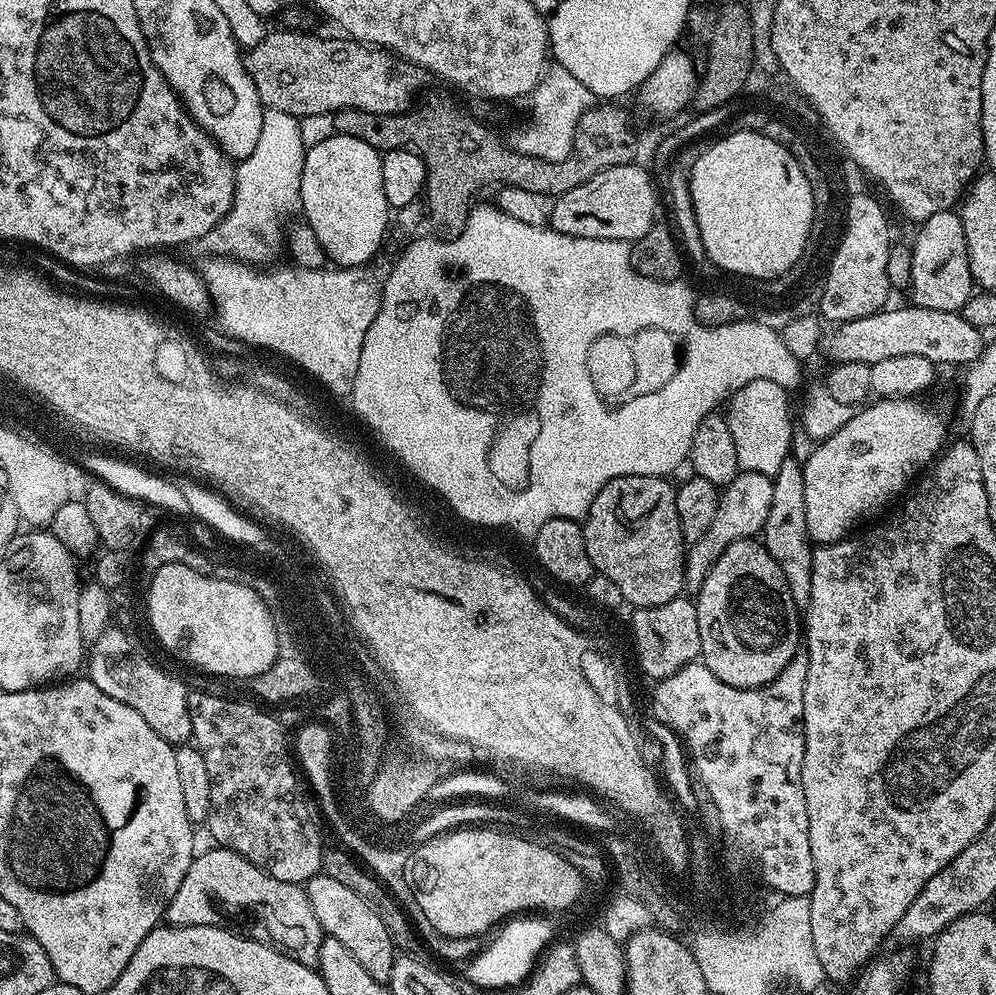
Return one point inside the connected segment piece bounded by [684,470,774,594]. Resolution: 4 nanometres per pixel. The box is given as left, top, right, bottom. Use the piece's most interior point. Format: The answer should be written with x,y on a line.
744,502

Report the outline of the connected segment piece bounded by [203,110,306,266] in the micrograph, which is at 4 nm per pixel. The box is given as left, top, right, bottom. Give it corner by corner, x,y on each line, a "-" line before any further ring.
265,111
256,152
236,164
234,202
222,222
203,238
209,253
264,266
260,264
282,252
286,225
300,212
300,183
306,151
300,123
290,114

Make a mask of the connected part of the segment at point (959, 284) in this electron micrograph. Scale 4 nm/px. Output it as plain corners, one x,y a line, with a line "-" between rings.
956,210
939,212
926,218
916,232
916,241
911,241
912,261
910,282
906,289
912,295
911,303
926,310
960,312
974,295
974,281
970,274
970,258
966,230
962,230
960,213

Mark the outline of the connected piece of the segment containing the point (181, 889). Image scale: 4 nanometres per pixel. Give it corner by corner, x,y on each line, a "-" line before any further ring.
211,847
193,855
190,870
186,870
182,886
178,886
178,894
170,898
168,909
164,911
164,920
174,928
211,924
217,919
212,900
221,900
228,908
249,908
260,919
265,932
263,935
275,947
298,962
309,966
319,965
320,947
326,933
318,918
314,918
314,906
310,906
307,891
301,885
282,882
266,874
254,866
254,862
242,858
242,854
234,850

